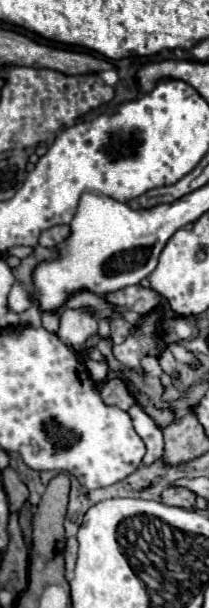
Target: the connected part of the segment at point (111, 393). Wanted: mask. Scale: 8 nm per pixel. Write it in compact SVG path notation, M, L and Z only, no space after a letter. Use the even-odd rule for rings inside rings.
M111 379L111 381L99 391L99 395L101 395L103 403L121 407L121 409L125 409L125 411L127 411L131 405L135 405L135 399L133 399L131 393L127 391L123 379Z

